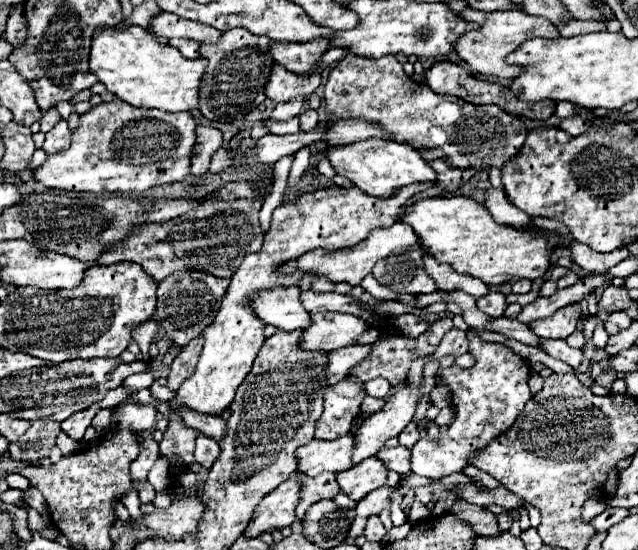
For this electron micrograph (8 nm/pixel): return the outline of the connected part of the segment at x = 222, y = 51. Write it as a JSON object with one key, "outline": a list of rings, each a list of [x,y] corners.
{"outline":[[[246,28],[228,30],[218,44],[202,44],[200,56],[208,58],[206,76],[200,90],[200,112],[208,120],[228,120],[240,118],[260,102],[264,102],[266,82],[276,64],[270,52],[268,36],[256,36]]]}

